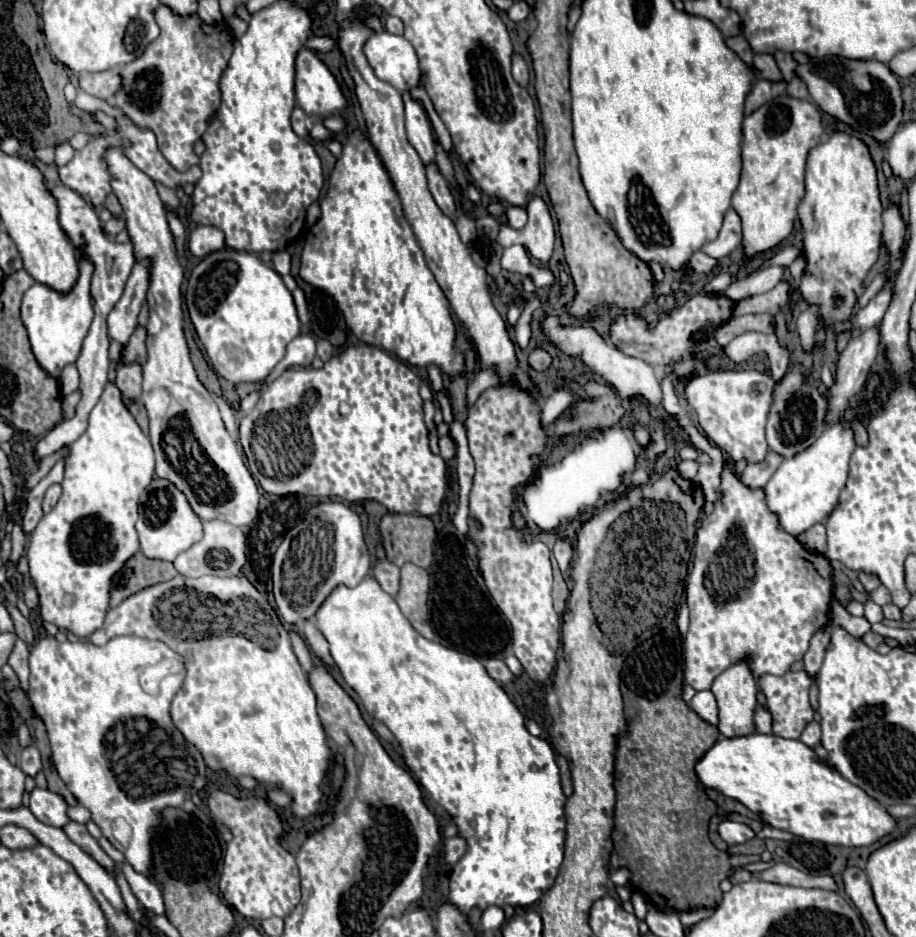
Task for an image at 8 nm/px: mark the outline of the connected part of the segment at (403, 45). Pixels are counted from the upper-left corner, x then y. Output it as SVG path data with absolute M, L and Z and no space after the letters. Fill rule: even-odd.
M376 32L364 44L364 54L376 76L400 92L416 88L422 80L416 50L404 36Z

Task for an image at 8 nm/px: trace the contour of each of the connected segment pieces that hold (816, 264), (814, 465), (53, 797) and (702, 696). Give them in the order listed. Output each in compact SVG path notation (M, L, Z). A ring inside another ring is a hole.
M834 132L828 142L818 144L808 154L806 162L806 196L798 206L798 218L802 224L802 256L806 258L806 268L800 282L800 292L808 304L818 306L818 314L828 324L840 324L850 320L856 300L864 292L864 282L878 262L882 252L882 216L883 206L878 198L878 180L876 168L870 158L870 152L864 142L844 132ZM834 296L844 296L844 306L832 312L830 304Z
M830 424L824 430L824 436L808 448L808 452L800 452L792 460L782 460L770 482L766 484L766 502L770 512L778 518L778 526L792 534L800 536L814 524L824 522L830 512L838 504L838 494L848 478L848 460L854 450L854 434L850 426L842 428L842 424Z
M34 788L30 794L30 810L40 822L56 828L64 828L70 822L66 800L50 790Z
M710 690L704 692L696 692L694 698L690 700L690 708L708 724L718 724L718 706L716 706L716 698Z

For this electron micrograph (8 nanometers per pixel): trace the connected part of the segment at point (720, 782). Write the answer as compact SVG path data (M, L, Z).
M750 734L736 740L720 738L696 764L696 774L704 786L722 792L724 796L740 800L752 812L758 812L766 824L782 830L790 830L808 842L824 842L832 846L864 848L892 834L898 826L896 818L884 804L868 796L860 786L848 782L836 768L814 758L814 750L800 740L788 740L774 734Z

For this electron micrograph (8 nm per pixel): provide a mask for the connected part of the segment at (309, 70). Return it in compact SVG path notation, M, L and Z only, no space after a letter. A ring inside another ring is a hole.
M302 48L296 54L294 92L298 106L310 116L324 118L328 114L340 112L346 106L346 98L342 96L336 78L308 48Z

